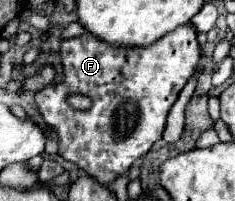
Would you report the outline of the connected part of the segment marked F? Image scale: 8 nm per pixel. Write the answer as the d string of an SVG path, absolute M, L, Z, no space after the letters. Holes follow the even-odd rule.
M191 24L179 26L177 30L165 34L163 38L145 48L115 48L85 32L79 38L65 40L61 44L59 60L63 70L53 84L45 86L35 94L35 102L47 126L51 126L59 136L59 154L65 160L75 162L85 174L95 178L99 184L111 184L115 178L119 178L131 168L133 160L147 154L151 146L161 138L167 114L173 102L177 100L181 88L195 74L199 58L201 48L197 42L197 32ZM73 92L89 96L93 102L91 110L73 110L67 104L67 96Z

